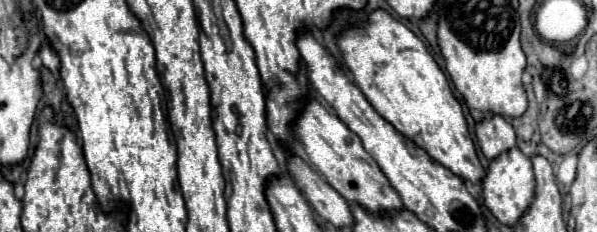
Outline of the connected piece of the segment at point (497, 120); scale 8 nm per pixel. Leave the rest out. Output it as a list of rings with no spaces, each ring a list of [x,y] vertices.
[[[493,115],[489,119],[475,123],[475,135],[487,159],[493,159],[499,153],[515,147],[515,131],[511,123],[501,115]]]

